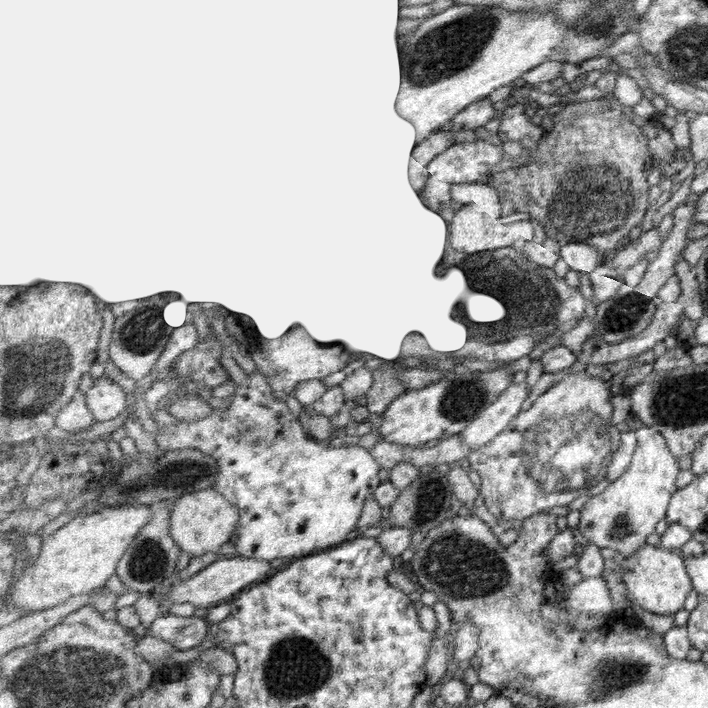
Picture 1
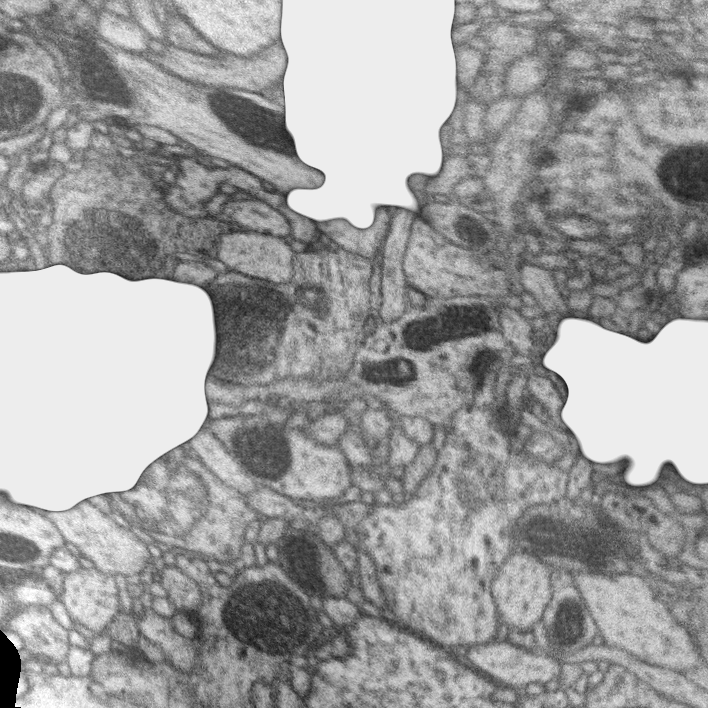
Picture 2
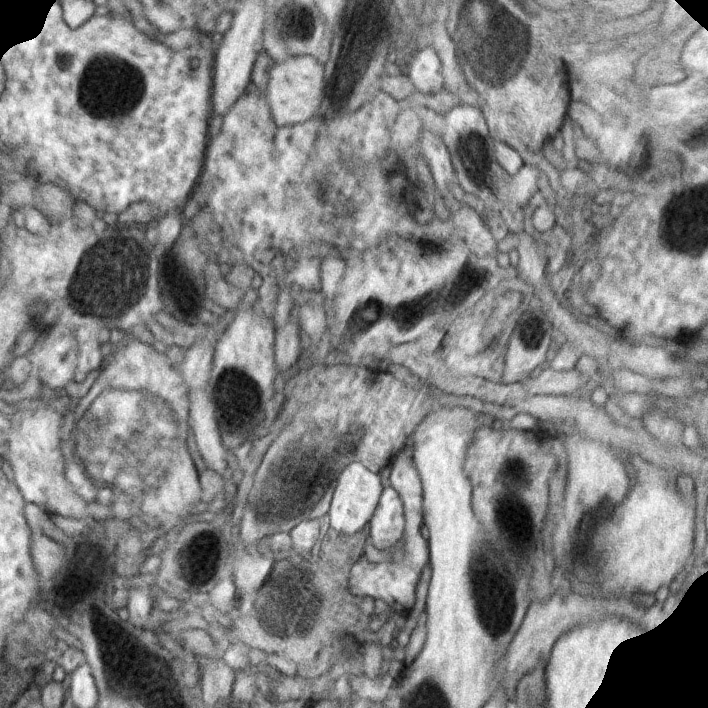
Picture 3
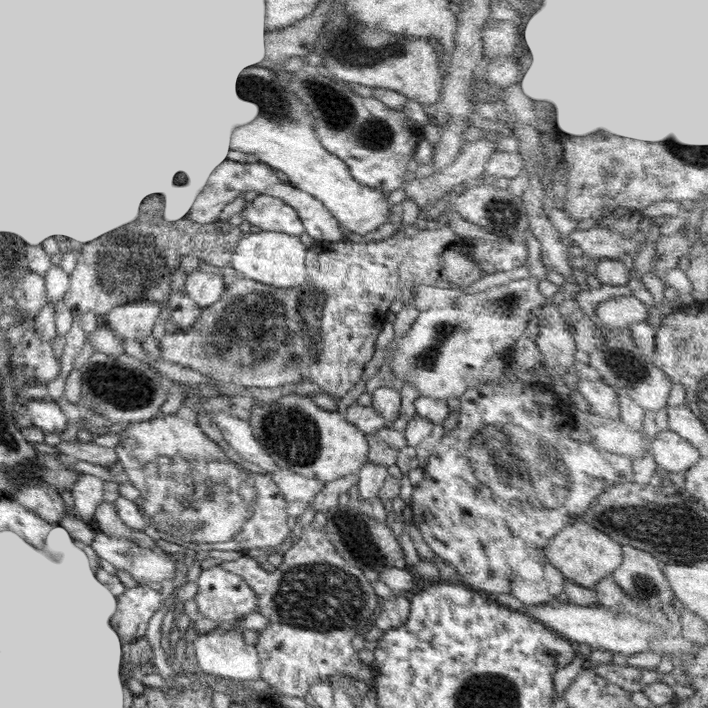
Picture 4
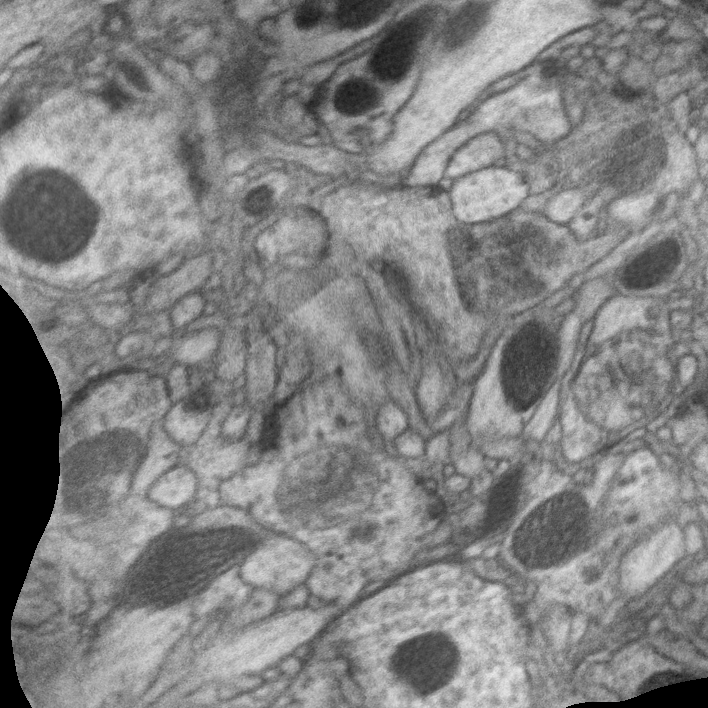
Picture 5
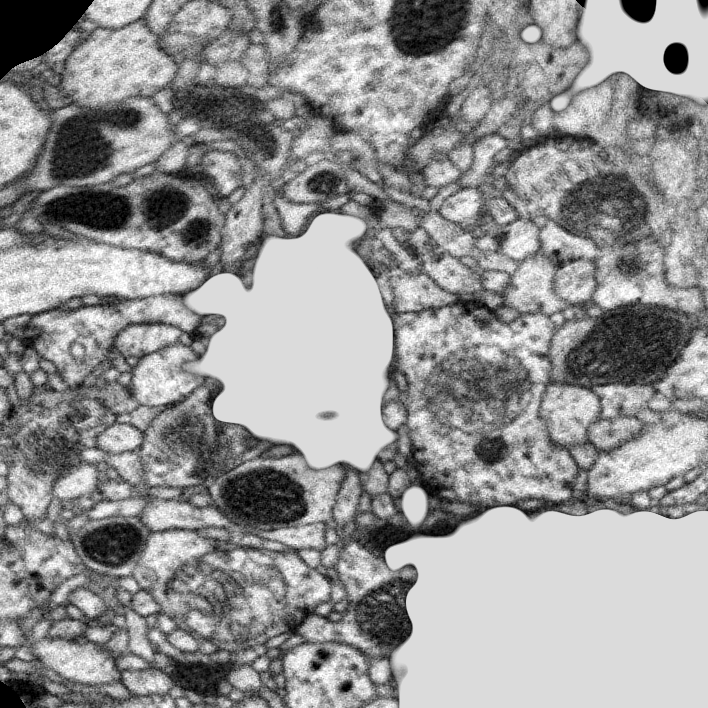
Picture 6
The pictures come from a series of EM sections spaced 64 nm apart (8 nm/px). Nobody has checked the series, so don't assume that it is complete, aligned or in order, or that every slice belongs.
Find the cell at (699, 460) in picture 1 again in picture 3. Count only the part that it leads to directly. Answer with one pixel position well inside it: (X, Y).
(47, 558)

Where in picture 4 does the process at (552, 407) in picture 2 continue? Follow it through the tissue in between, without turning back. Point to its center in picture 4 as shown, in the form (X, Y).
(601, 401)

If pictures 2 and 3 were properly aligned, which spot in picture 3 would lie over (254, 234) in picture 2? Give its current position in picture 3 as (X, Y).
(369, 513)

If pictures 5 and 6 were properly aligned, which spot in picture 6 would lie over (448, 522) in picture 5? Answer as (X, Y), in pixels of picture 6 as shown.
(436, 507)

